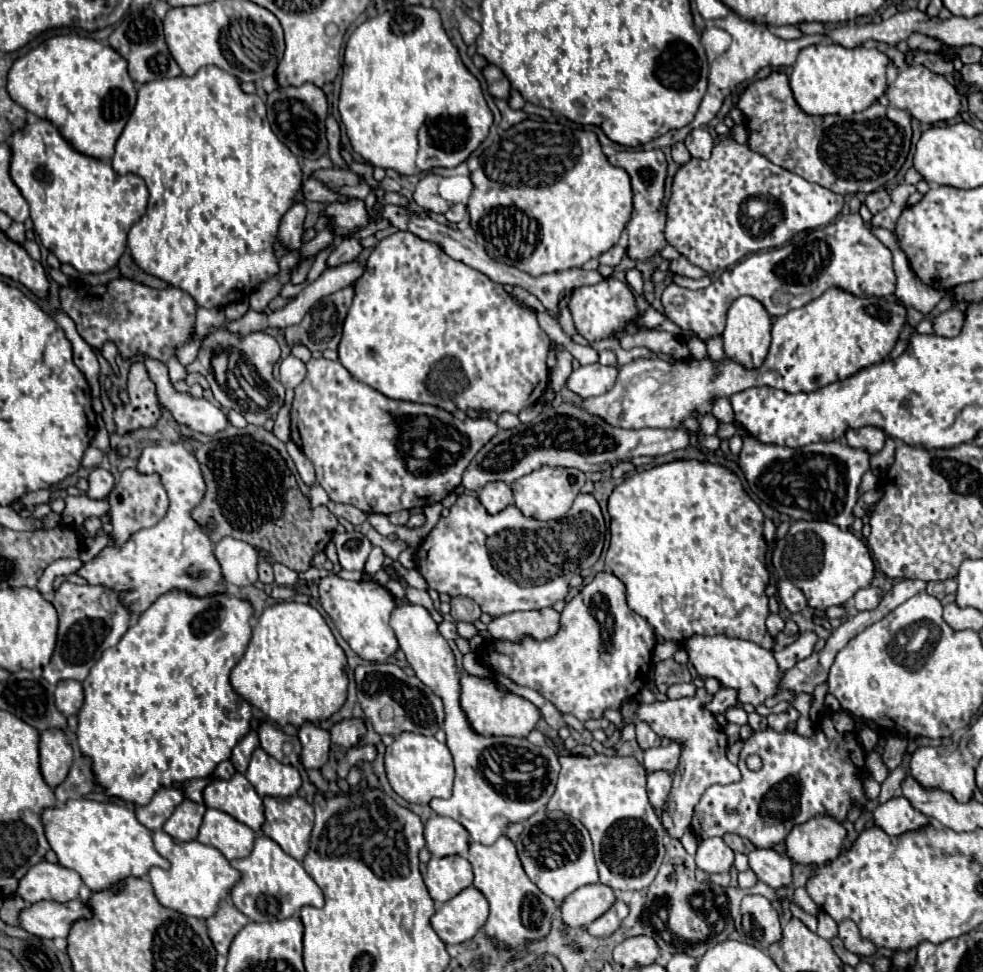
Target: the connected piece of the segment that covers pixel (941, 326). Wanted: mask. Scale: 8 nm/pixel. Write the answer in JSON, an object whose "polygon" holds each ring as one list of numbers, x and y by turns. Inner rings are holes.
{"polygon":[[953,306,951,310,943,312,941,316,937,316,937,318,933,320,935,334,937,334,937,336,945,336,945,338,959,336,963,324,965,324,965,312,961,312,957,306]]}

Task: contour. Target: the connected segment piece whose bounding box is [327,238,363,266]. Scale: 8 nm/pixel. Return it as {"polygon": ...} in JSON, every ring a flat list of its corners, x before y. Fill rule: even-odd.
{"polygon":[[347,238,347,240,343,242,343,246,335,248,333,254,329,254,329,258,327,258,327,266,333,266,333,264,345,264,345,262,357,258,357,256,361,254,361,250,363,250,363,248,361,248,359,240]]}

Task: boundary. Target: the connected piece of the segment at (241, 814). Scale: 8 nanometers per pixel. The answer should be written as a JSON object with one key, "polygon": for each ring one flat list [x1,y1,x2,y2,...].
{"polygon":[[235,774,231,780,213,780,203,792,205,806,227,812,235,820,249,826,253,832,261,832,265,814,263,800,243,774]]}

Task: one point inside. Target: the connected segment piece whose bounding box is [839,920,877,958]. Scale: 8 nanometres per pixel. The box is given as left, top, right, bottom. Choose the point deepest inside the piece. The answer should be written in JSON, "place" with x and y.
{"place":[848,933]}

